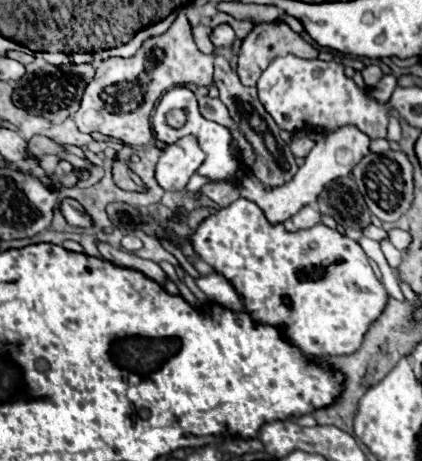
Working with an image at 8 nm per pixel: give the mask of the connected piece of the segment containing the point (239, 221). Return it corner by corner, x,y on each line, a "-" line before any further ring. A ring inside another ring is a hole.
238,198
230,206
220,208
218,212
204,218
188,236
188,242
206,264
210,264
234,286
244,302
244,310
256,316
256,320
280,326
284,336
292,340
304,354
338,356
356,352
364,332
380,316
388,298
388,292
374,276
368,264
368,256
358,242
334,228
324,226
322,222
306,230
288,232
282,224
270,224
258,206
244,198
-
316,268
324,270
320,278
316,278
-
284,294
290,296
292,306
284,306

